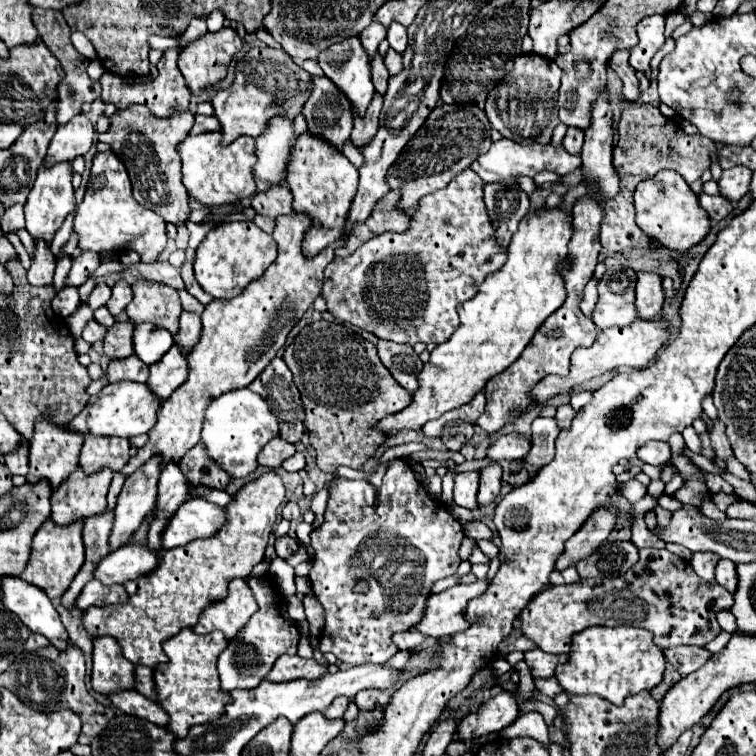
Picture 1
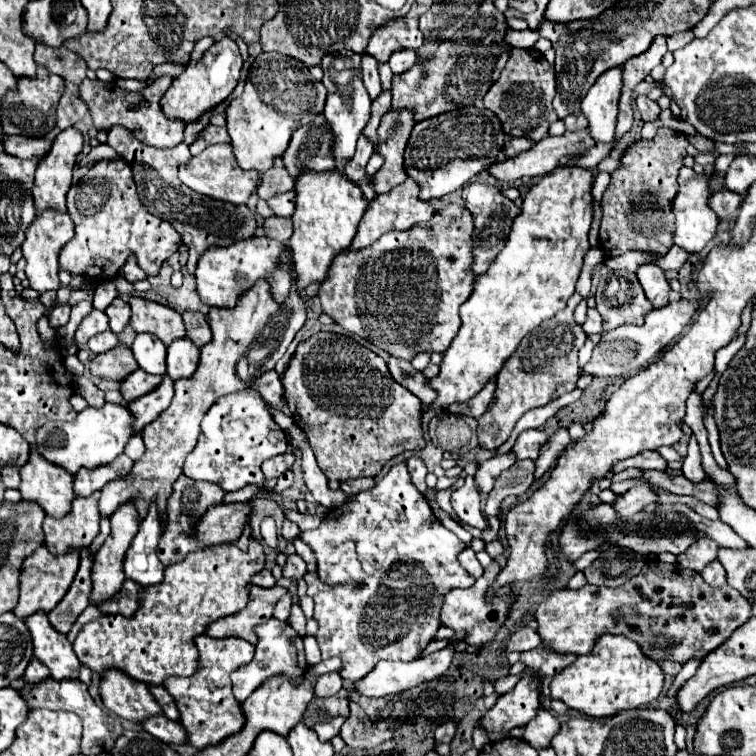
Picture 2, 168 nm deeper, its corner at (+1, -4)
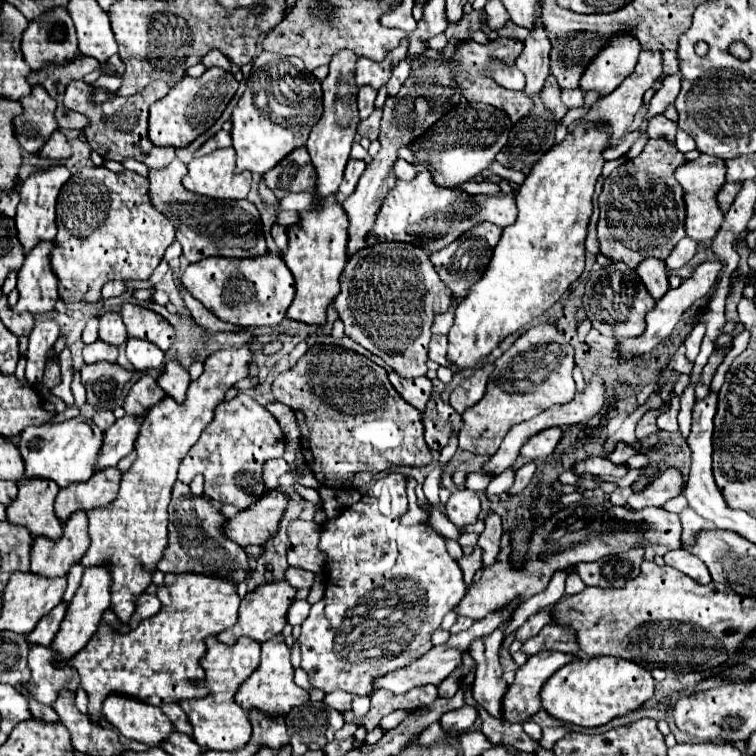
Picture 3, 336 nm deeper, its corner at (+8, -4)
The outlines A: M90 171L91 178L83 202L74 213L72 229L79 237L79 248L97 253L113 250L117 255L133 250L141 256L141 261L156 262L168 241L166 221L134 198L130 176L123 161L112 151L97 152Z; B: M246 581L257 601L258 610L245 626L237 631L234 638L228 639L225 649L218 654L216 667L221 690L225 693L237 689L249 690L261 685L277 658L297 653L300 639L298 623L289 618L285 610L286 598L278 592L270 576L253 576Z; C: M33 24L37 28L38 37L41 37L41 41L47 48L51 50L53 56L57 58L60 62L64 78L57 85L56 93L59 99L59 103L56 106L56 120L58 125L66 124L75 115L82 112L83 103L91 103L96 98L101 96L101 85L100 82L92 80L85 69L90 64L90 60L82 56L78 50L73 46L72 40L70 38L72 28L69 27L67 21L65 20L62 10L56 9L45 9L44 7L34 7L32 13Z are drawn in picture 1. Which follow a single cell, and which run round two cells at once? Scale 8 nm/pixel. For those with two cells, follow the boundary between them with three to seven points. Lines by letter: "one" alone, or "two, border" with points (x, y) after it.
A: one
B: one
C: one

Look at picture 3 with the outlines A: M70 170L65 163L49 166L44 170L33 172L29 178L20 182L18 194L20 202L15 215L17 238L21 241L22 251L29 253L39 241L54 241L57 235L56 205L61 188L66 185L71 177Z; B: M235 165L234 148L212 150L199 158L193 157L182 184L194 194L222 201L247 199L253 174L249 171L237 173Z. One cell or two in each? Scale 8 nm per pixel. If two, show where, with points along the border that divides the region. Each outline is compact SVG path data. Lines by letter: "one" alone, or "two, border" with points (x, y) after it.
A: one
B: one

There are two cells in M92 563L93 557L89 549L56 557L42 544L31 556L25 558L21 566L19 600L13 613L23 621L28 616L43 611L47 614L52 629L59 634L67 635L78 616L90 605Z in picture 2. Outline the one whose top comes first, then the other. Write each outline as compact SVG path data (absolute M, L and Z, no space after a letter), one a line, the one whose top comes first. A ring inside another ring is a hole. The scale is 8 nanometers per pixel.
M46 545L38 547L31 556L25 558L19 574L19 600L13 613L20 620L28 618L36 612L43 611L47 615L59 604L64 595L68 593L72 581L76 577L79 568L80 553L71 552L56 557L46 548Z
M84 549L80 553L79 568L68 593L47 615L52 629L59 634L67 635L78 616L90 605L89 594L92 593L92 563L91 551Z

